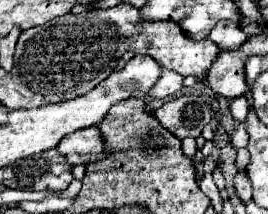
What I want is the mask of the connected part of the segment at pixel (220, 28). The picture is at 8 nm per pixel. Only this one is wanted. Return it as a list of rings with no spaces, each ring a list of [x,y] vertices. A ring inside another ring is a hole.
[[[220,20],[210,32],[210,40],[216,42],[220,50],[236,50],[244,44],[246,38],[248,34],[238,24],[228,20]]]

